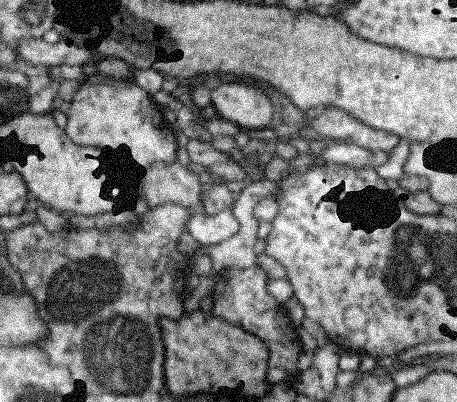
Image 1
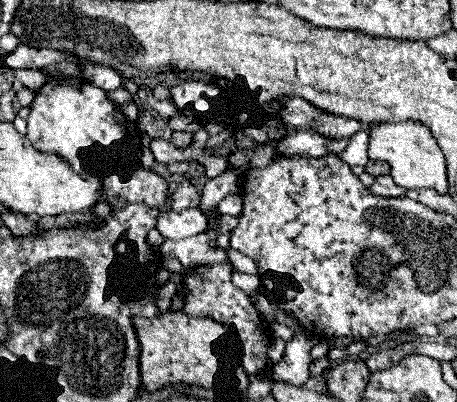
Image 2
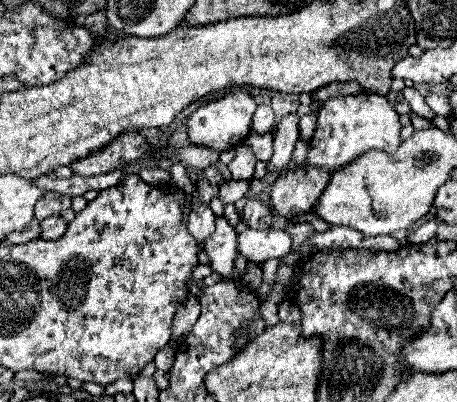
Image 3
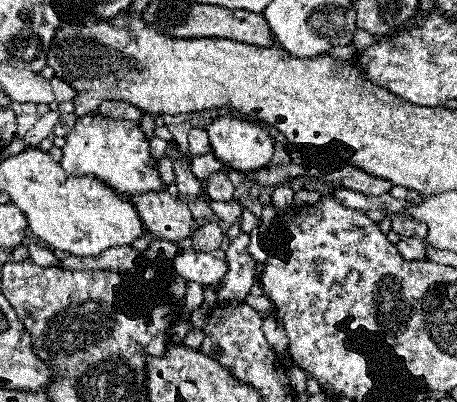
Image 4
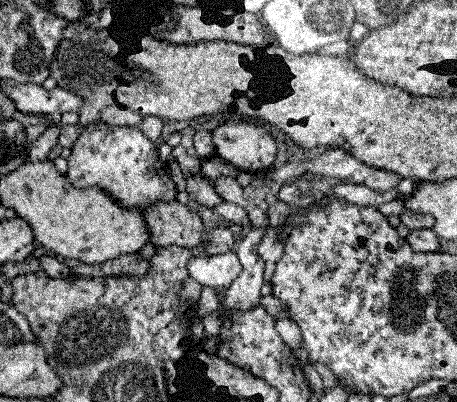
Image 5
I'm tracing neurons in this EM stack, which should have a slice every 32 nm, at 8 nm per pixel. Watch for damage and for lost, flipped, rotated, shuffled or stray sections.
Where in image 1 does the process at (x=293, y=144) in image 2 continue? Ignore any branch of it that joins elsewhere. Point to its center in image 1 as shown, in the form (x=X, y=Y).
(x=352, y=155)

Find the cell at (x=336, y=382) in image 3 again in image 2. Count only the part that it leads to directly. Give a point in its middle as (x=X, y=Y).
(x=69, y=296)

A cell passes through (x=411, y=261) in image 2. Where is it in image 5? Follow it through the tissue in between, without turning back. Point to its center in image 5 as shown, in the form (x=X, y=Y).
(x=383, y=319)

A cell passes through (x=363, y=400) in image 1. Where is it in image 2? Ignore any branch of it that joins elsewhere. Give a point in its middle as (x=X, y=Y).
(x=347, y=381)

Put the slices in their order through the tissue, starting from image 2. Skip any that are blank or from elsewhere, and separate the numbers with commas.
2, 1, 5, 4, 3

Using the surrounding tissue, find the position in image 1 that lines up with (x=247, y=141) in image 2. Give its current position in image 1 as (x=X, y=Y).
(x=286, y=150)

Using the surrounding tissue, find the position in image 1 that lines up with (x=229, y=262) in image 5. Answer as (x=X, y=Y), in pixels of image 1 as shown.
(x=225, y=218)

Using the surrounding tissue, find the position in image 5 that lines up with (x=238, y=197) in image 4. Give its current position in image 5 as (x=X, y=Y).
(x=245, y=197)

